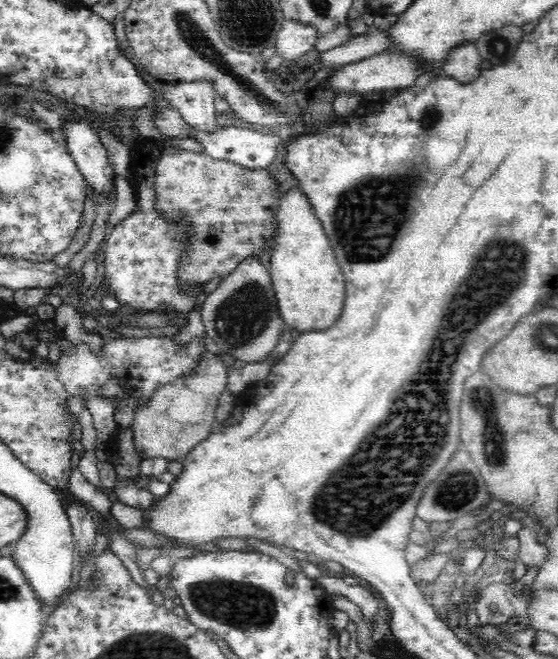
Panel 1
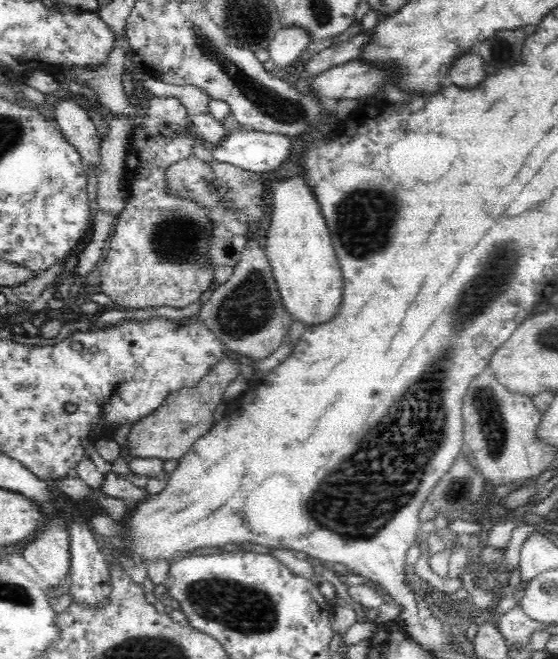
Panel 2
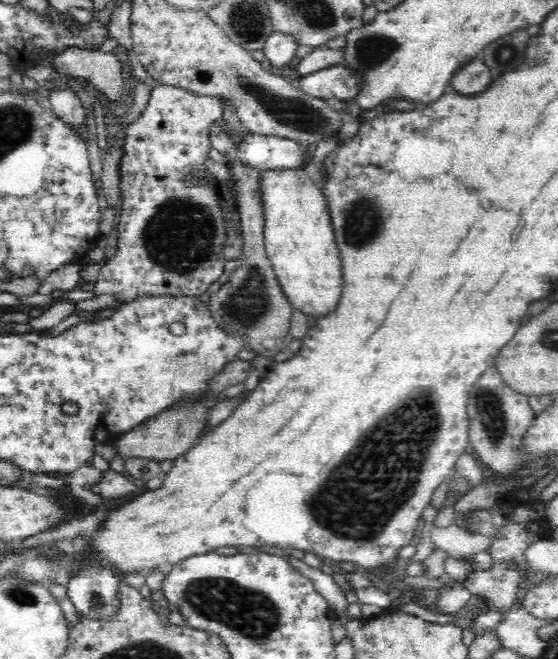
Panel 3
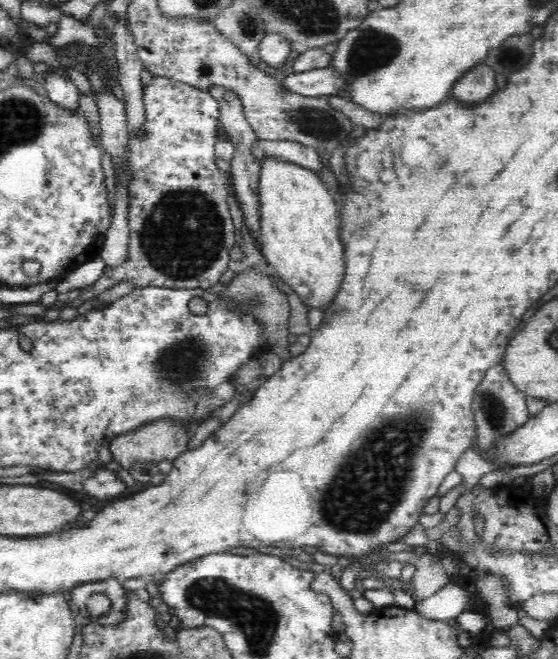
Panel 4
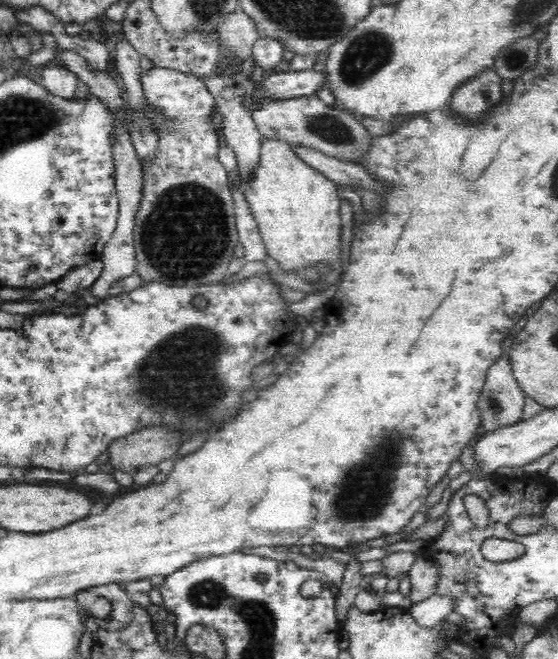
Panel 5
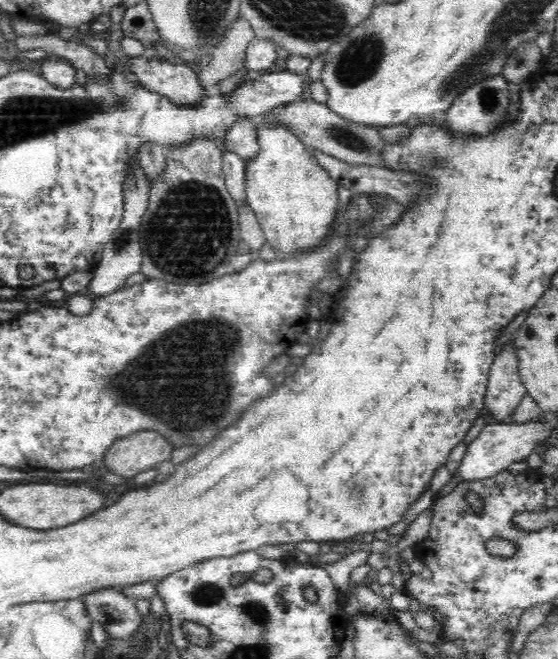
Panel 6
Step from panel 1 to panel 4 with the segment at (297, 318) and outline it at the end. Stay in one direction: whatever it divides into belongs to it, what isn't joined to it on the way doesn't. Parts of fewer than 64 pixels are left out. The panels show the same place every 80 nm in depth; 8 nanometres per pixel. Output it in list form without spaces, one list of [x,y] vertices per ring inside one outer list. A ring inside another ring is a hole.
[[[266,155],[261,162],[258,201],[262,251],[270,268],[275,268],[284,284],[290,284],[310,308],[324,308],[336,298],[345,273],[342,240],[339,239],[338,205],[316,171]]]

